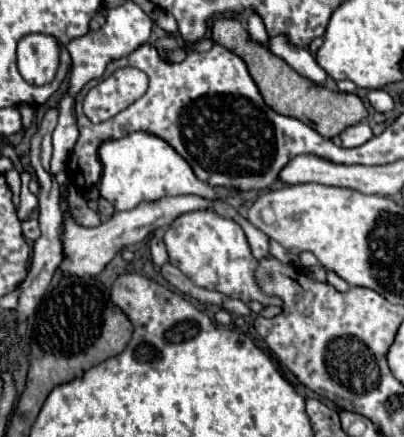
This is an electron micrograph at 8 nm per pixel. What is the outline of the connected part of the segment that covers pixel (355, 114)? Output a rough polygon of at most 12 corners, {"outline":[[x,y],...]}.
{"outline":[[237,19],[211,35],[245,61],[265,103],[331,139],[367,117],[359,95],[315,85]]}

